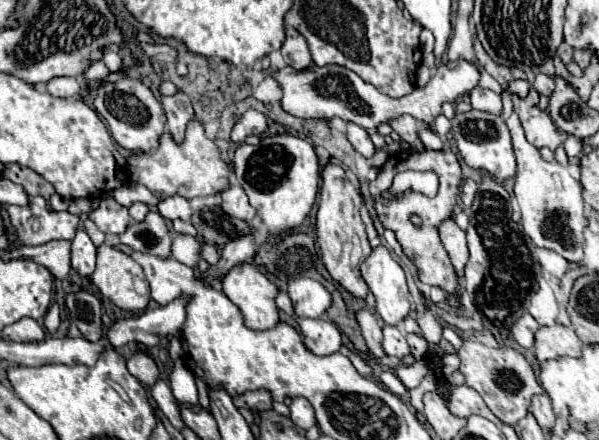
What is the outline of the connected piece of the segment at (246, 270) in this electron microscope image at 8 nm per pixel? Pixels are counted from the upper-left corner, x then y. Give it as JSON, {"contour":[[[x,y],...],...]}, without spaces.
{"contour":[[[238,264],[222,280],[224,294],[242,310],[246,326],[270,330],[280,322],[276,296],[278,288],[262,274],[256,264]]]}

